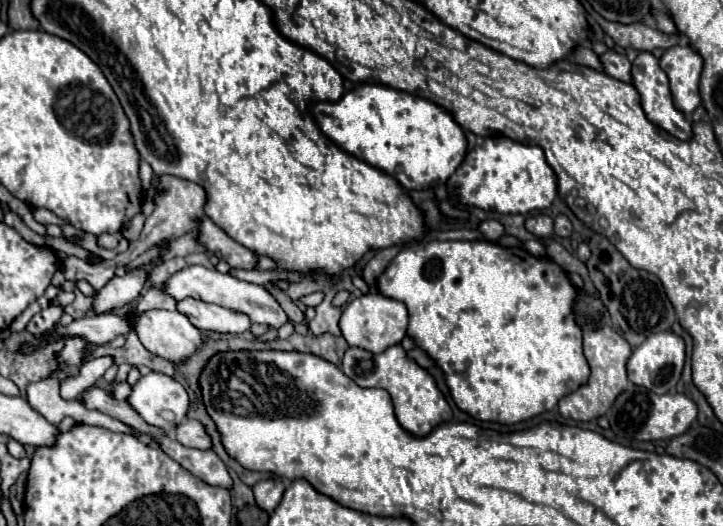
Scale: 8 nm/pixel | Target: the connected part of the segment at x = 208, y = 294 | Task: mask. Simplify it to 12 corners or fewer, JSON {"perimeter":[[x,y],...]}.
{"perimeter":[[185,266],[163,282],[175,298],[245,312],[281,328],[289,320],[263,286],[205,266]]}

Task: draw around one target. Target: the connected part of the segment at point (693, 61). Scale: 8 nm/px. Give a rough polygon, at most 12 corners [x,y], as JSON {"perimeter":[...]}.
{"perimeter":[[691,46],[661,56],[673,104],[691,114],[699,104],[703,60]]}

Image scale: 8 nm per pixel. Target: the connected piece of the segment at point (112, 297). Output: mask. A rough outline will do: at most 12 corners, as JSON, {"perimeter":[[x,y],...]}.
{"perimeter":[[147,270],[111,278],[95,300],[95,312],[135,300]]}

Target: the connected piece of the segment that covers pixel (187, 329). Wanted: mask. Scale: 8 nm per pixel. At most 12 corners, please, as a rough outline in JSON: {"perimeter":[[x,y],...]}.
{"perimeter":[[177,310],[131,312],[131,330],[149,352],[183,362],[203,332]]}

